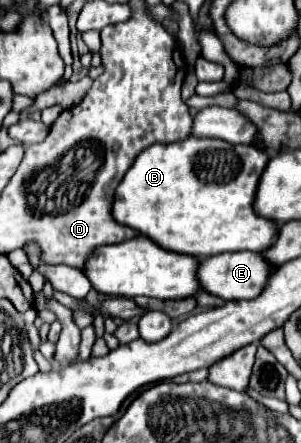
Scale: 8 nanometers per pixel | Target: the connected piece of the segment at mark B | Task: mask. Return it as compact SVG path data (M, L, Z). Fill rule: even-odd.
M189 136L173 144L153 144L135 158L131 168L119 182L111 214L119 224L137 230L157 246L171 252L189 254L195 258L239 250L261 252L271 246L277 232L275 222L257 216L253 210L255 190L267 162L269 156L253 144L229 144L215 138Z

